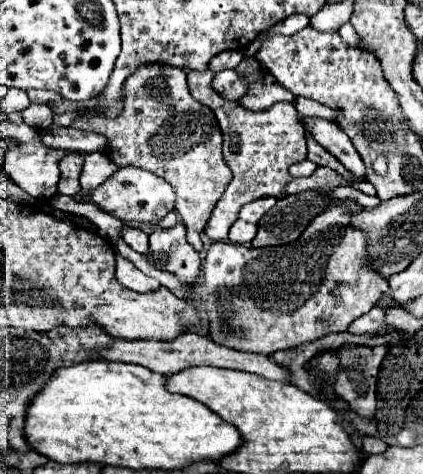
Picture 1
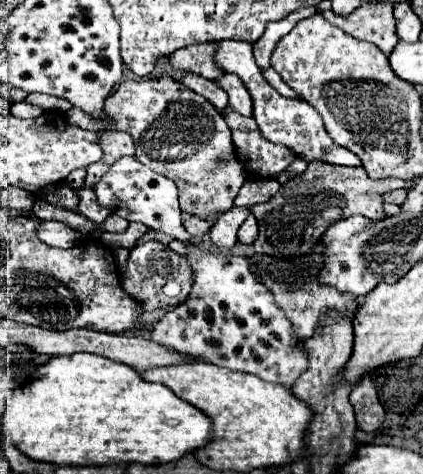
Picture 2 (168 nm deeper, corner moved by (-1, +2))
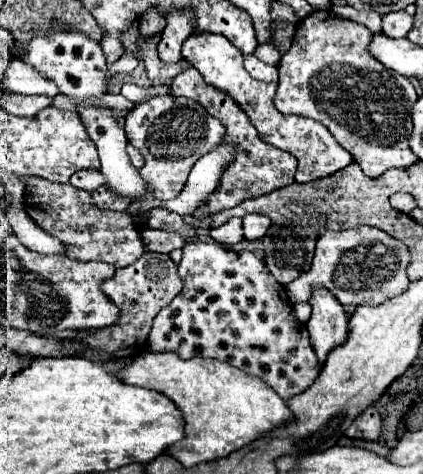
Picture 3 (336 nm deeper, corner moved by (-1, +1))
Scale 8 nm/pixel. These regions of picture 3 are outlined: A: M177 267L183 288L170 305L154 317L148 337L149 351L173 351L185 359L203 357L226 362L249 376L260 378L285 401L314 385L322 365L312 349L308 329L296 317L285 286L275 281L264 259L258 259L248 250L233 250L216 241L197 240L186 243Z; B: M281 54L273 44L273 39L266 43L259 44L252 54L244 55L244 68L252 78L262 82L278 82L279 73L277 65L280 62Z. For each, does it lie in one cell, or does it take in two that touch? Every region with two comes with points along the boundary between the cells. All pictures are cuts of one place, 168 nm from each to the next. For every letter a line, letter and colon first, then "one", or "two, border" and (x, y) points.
A: one
B: two, border (253, 52), (265, 63), (276, 67)

